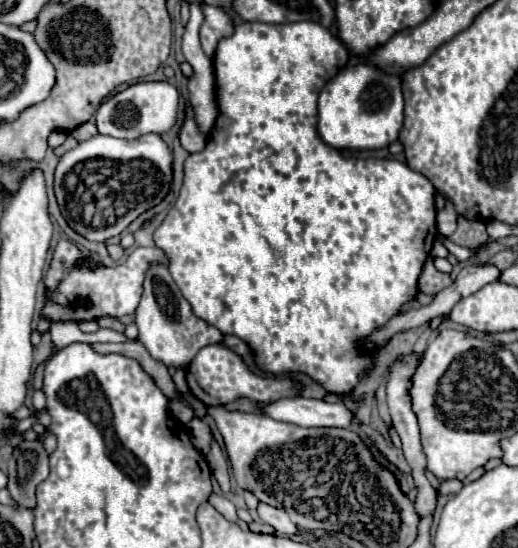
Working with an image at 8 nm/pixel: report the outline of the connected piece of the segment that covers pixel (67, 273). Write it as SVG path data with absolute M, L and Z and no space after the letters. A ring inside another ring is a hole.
M60 240L54 252L54 260L50 270L46 272L44 284L50 290L50 296L46 298L46 306L42 310L42 316L56 322L56 320L96 320L100 316L124 316L136 310L142 294L142 282L144 272L150 262L160 260L166 264L164 252L160 248L134 248L128 256L128 260L122 266L98 266L96 270L90 270L80 254L80 250L68 242Z

